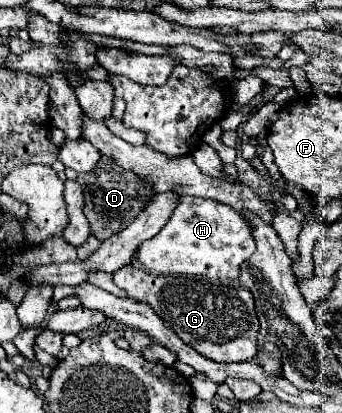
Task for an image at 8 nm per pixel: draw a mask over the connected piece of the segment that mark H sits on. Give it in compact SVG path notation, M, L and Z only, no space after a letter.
M183 196L179 206L173 210L171 220L163 226L163 230L143 242L137 250L139 262L143 264L145 270L151 274L195 274L195 276L205 276L209 280L237 280L241 272L241 264L255 252L255 240L247 226L243 226L243 218L235 214L229 206L223 206L221 202L211 202L207 198L193 198L193 196Z

